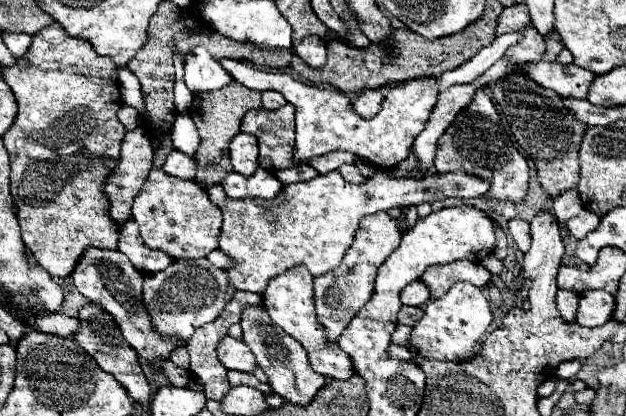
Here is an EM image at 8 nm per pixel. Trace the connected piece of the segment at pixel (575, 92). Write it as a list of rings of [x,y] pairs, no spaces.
[[[538,61],[538,63],[526,65],[524,71],[530,79],[534,79],[546,89],[556,91],[562,97],[582,97],[582,99],[586,99],[590,83],[596,77],[588,69],[582,69],[574,63],[562,65],[562,63]]]

